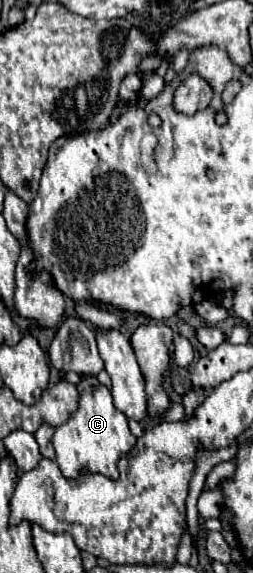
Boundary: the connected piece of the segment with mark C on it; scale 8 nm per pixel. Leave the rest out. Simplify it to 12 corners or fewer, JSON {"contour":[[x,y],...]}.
{"contour":[[93,375],[55,429],[57,465],[117,479],[135,447],[127,417]]}

